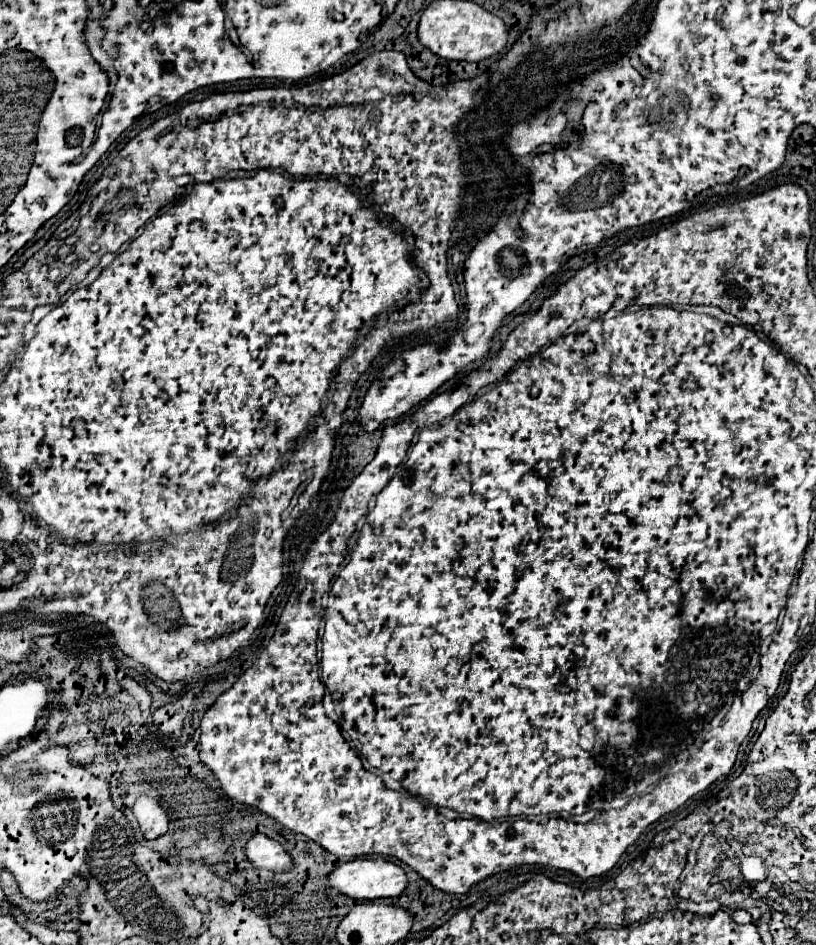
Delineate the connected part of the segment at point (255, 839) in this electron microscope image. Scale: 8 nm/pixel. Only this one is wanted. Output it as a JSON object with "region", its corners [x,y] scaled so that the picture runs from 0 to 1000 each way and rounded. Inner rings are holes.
{"region":[[[322,881],[308,884],[298,898],[303,911],[313,920],[330,920],[330,922],[357,922],[359,909],[357,905],[335,888]]]}

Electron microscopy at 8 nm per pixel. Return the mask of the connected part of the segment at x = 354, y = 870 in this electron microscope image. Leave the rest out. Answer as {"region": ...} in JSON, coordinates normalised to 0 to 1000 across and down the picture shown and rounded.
{"region":[[[435,909],[411,917],[401,926],[401,939],[430,949],[430,951],[469,951],[469,949],[489,949],[499,939],[499,924],[491,915],[474,909]]]}

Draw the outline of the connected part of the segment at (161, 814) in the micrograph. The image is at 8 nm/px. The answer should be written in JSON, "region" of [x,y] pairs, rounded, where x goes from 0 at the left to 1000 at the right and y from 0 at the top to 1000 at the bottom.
{"region":[[[170,843],[161,858],[178,888],[192,888],[205,879],[205,860],[188,843]]]}

